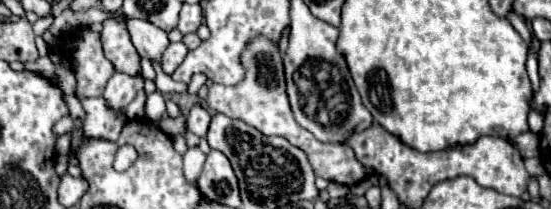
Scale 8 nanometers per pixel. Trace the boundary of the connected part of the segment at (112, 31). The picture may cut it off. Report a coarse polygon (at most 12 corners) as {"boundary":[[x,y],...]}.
{"boundary":[[105,20],[101,40],[117,72],[141,70],[123,20]]}

